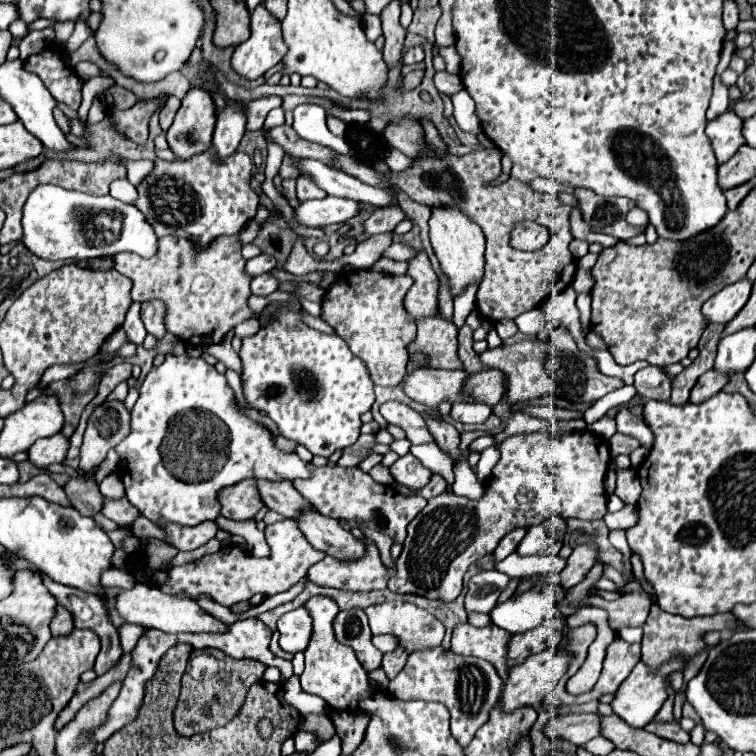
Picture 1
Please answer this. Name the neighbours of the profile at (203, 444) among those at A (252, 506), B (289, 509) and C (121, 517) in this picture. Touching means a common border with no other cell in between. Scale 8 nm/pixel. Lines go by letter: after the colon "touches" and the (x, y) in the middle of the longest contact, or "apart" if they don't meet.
A: touches (236, 483)
B: touches (274, 479)
C: touches (133, 504)

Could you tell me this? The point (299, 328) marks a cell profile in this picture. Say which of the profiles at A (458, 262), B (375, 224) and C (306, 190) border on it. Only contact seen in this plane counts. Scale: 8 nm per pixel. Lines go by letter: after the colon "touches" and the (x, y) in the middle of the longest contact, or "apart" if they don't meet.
A: apart
B: apart
C: apart

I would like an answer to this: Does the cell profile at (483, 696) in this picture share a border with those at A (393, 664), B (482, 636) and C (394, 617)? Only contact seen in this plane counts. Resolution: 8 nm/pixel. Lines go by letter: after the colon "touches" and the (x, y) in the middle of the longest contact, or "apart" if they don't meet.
A: touches (403, 667)
B: touches (483, 659)
C: touches (424, 648)

